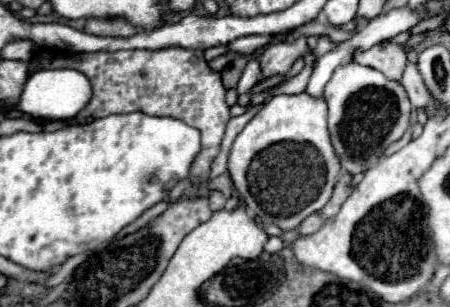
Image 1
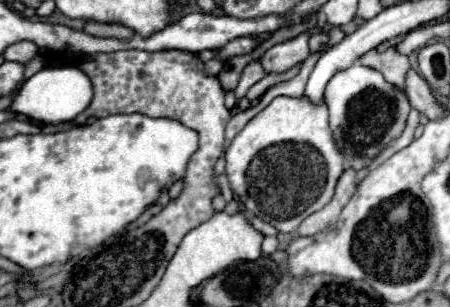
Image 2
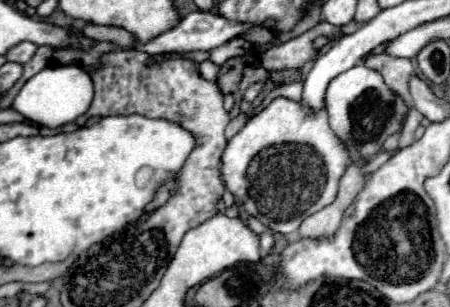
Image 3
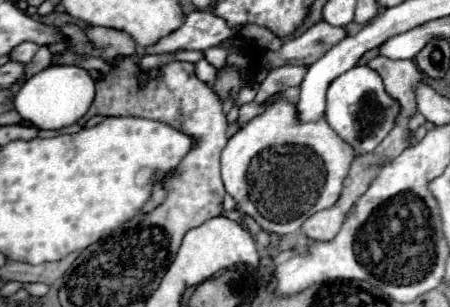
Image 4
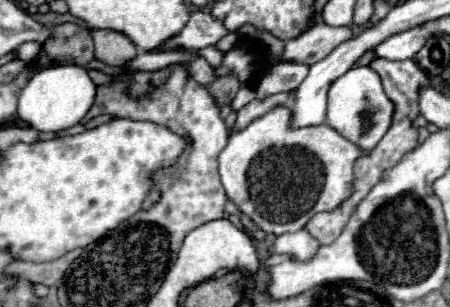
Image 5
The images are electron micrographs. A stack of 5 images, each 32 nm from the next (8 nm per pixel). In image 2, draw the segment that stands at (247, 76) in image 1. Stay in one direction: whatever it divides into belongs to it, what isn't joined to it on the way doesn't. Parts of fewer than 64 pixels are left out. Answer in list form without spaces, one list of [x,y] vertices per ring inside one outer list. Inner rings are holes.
[[[253,61],[253,62],[249,63],[244,68],[244,70],[242,72],[241,79],[239,81],[239,83],[240,82],[242,82],[242,83],[239,84],[240,86],[238,86],[236,88],[236,89],[241,89],[241,90],[236,90],[235,91],[235,94],[236,94],[236,97],[237,97],[237,102],[239,101],[240,97],[245,95],[244,93],[246,93],[247,90],[250,88],[250,85],[251,85],[250,83],[252,83],[252,81],[256,82],[256,77],[255,76],[258,76],[257,81],[260,81],[260,79],[261,79],[260,74],[263,74],[263,78],[264,78],[265,72],[264,72],[264,69],[262,68],[262,65],[260,64],[259,61]]]

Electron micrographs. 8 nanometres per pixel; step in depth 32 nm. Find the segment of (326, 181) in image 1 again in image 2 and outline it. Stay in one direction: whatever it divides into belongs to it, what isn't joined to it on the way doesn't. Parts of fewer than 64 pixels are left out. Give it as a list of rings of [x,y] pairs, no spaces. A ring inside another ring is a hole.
[[[306,96],[274,98],[244,126],[240,134],[236,134],[230,148],[226,150],[226,176],[230,188],[248,212],[264,222],[270,222],[280,232],[294,232],[306,216],[324,208],[334,196],[334,188],[342,170],[344,156],[336,152],[336,144],[328,128],[328,108],[324,102],[310,102]]]

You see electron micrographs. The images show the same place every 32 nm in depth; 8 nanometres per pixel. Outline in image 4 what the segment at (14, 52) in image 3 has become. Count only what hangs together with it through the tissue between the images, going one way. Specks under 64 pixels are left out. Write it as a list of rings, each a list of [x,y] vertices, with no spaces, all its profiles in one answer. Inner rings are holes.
[[[22,42],[22,44],[18,44],[18,46],[12,50],[10,60],[16,60],[16,62],[20,62],[20,64],[28,64],[28,62],[34,58],[36,50],[38,50],[36,44],[32,44],[32,42]]]

